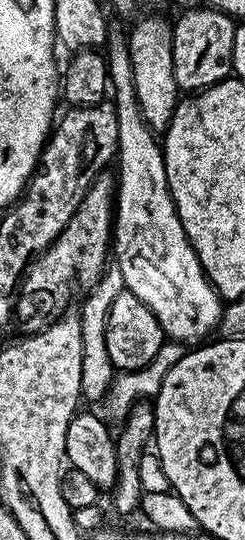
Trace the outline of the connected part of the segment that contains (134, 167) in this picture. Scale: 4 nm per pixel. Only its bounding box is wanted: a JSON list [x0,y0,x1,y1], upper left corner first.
[105,27,225,343]

